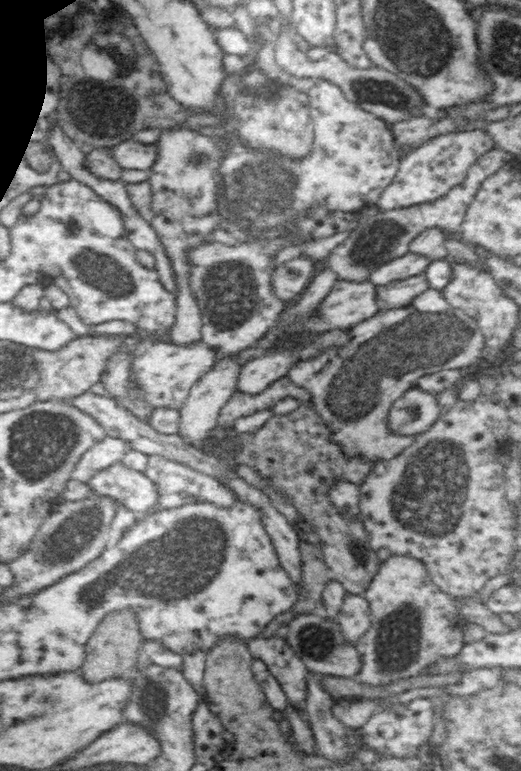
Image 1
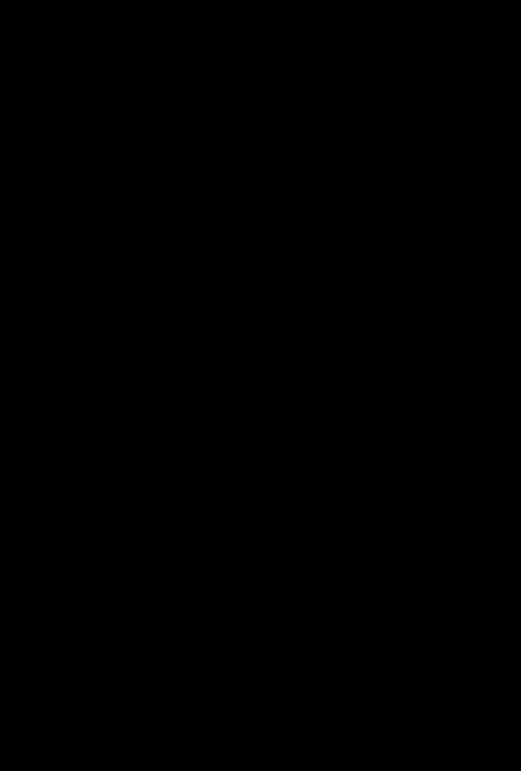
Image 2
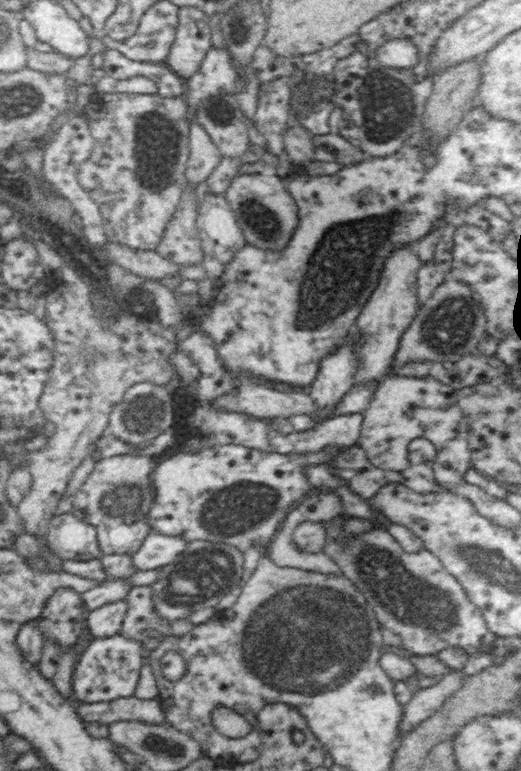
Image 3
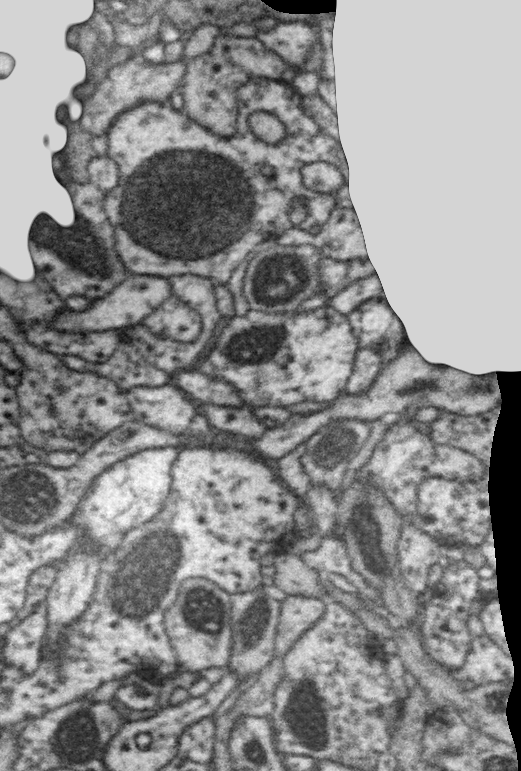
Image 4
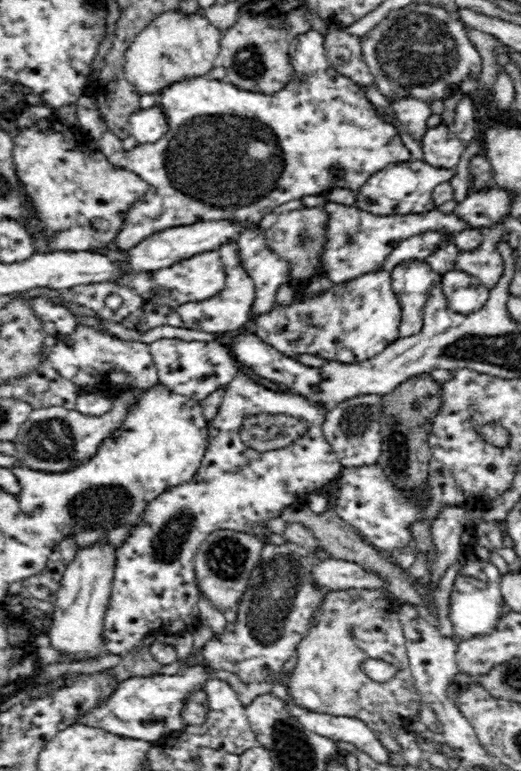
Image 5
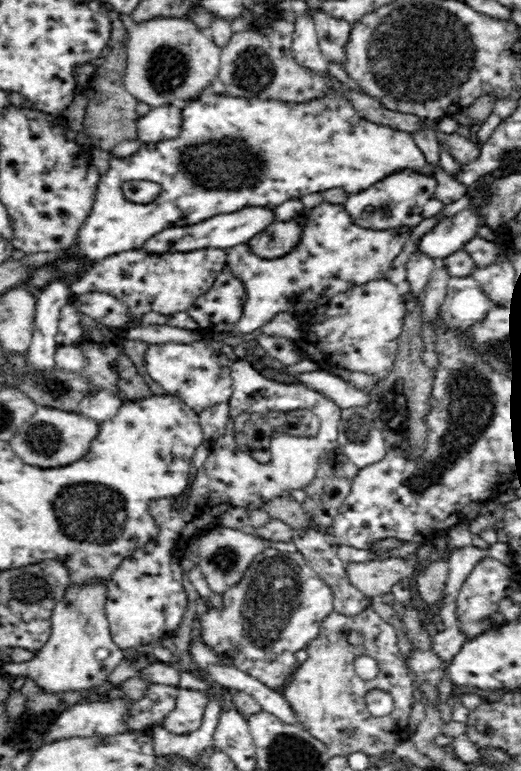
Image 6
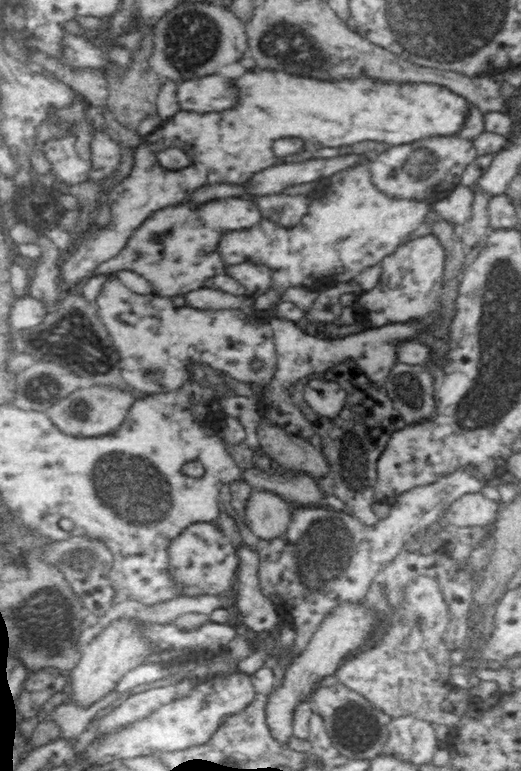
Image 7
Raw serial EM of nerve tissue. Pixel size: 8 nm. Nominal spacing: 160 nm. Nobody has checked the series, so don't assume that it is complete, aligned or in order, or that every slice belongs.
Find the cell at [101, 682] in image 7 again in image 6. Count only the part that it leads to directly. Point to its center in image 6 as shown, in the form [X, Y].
[81, 655]

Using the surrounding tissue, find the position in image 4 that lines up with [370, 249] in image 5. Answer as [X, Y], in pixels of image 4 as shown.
[334, 290]

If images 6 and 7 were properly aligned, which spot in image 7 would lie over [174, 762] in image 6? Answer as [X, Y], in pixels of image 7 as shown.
[236, 724]

